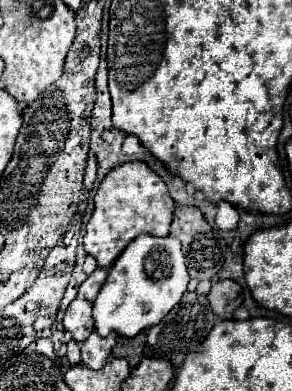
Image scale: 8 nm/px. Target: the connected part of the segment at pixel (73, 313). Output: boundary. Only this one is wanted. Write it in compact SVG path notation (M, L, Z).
M75 298L69 306L69 310L65 312L63 326L65 326L65 330L69 330L73 334L75 342L85 342L87 336L95 330L91 302L85 298Z

